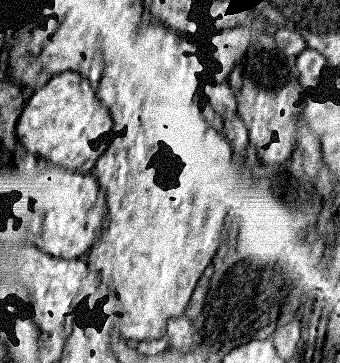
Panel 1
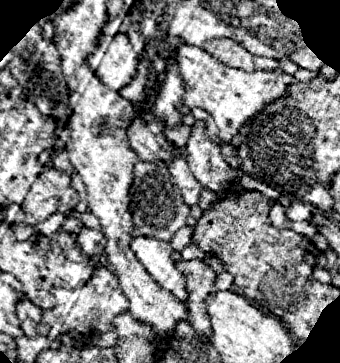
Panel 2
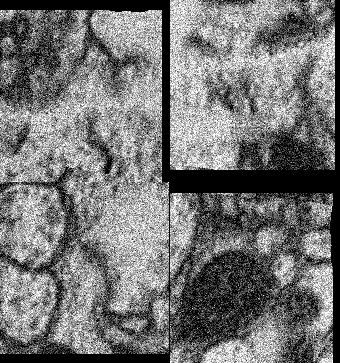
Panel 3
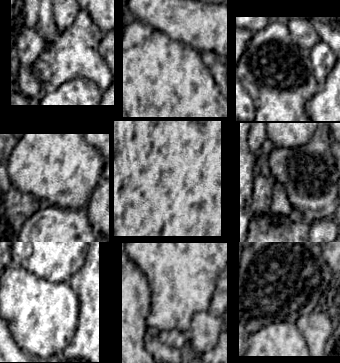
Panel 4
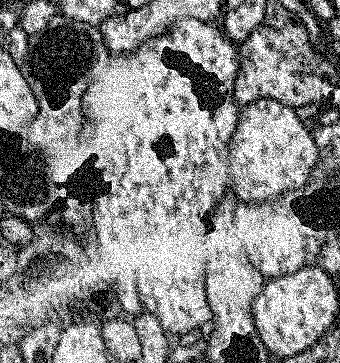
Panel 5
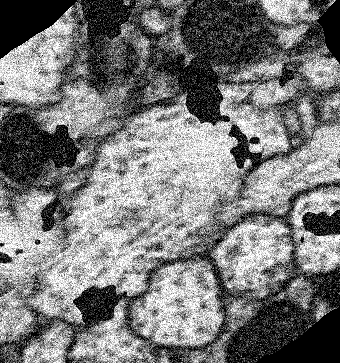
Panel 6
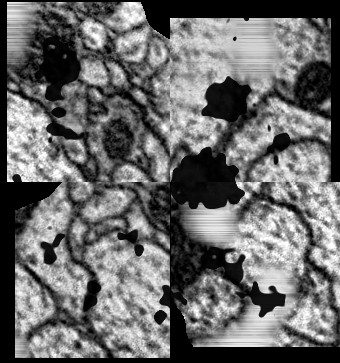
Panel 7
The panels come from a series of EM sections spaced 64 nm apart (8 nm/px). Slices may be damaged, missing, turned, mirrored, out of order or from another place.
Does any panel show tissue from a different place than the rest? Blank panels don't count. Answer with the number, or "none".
2

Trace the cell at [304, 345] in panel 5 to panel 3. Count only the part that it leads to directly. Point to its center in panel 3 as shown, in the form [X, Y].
[24, 301]

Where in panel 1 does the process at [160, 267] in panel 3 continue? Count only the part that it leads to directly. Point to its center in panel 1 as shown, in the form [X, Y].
[152, 213]

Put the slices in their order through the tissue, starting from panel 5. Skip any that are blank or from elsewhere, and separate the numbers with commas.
5, 6, 4, 3, 1, 7

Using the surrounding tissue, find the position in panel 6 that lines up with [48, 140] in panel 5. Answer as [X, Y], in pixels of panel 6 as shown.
[90, 94]

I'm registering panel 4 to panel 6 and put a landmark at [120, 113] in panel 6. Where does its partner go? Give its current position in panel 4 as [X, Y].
[262, 156]

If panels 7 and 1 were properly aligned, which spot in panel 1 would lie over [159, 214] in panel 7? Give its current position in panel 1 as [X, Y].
[203, 329]

